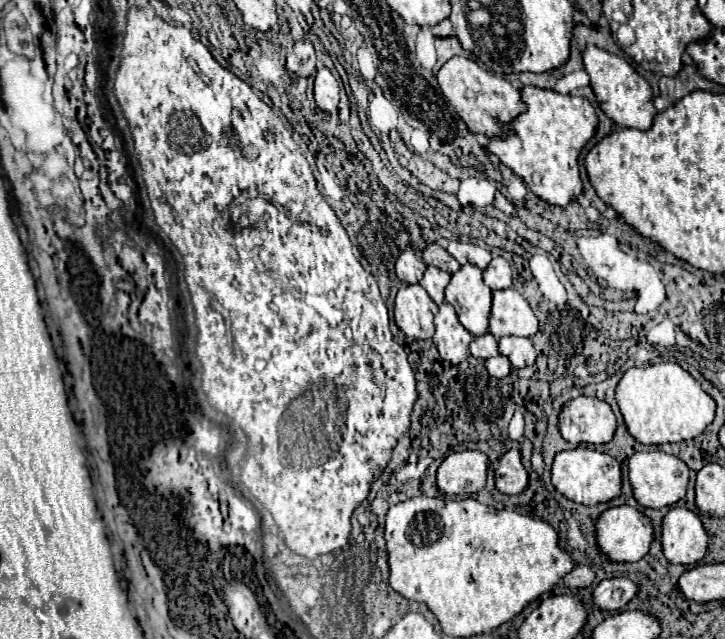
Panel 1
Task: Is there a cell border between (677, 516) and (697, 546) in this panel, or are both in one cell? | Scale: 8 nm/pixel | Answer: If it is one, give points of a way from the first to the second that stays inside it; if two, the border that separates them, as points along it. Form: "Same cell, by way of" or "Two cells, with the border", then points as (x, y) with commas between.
Same cell, by way of (700, 543)

